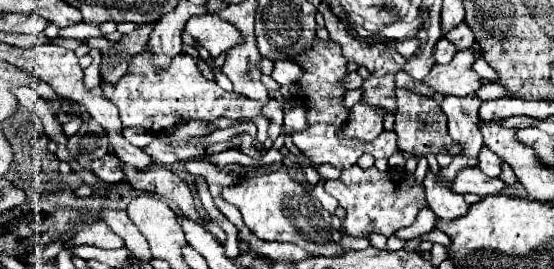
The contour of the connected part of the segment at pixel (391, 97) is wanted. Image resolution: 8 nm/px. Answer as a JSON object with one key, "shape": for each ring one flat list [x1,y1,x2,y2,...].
{"shape":[[371,75,369,79,365,79,363,83,365,89,365,103,375,103,381,105,383,109,387,109,389,113,397,113,397,103,395,103,395,77,393,75,385,75,385,77,375,77]]}

